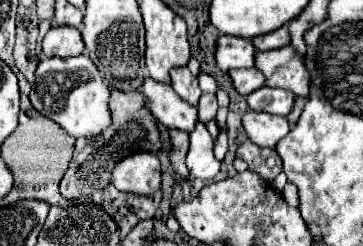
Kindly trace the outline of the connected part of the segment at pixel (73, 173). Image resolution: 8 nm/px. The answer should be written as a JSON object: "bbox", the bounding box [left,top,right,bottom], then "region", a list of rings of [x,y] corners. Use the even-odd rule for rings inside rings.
{"bbox":[60,89,162,203],"region":[[[112,89],[110,111],[112,111],[114,121],[102,135],[98,135],[94,139],[78,139],[76,141],[70,169],[66,171],[64,179],[60,181],[60,193],[64,193],[64,199],[68,203],[86,199],[86,197],[90,197],[92,191],[108,187],[110,175],[112,175],[116,163],[120,163],[120,159],[134,155],[134,153],[140,153],[140,151],[158,153],[162,149],[160,129],[156,125],[154,115],[146,107],[146,99],[144,99],[142,91]]]}

